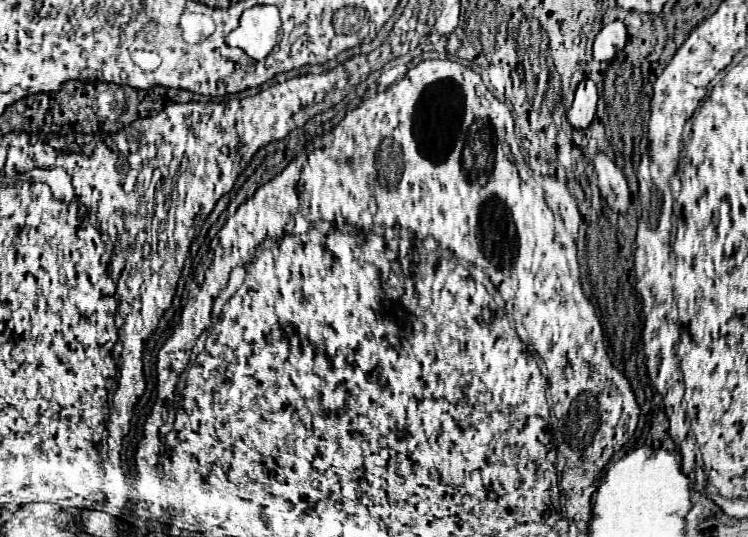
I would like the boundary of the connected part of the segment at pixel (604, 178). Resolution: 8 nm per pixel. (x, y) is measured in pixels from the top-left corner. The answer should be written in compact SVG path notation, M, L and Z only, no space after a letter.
M602 152L594 156L594 170L598 174L598 188L606 204L612 210L624 214L630 204L630 190L622 170Z

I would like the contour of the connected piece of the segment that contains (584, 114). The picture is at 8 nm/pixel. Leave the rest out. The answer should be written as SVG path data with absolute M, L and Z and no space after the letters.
M584 78L578 84L572 108L568 110L568 122L574 128L588 128L596 114L596 102L598 102L596 84L590 78Z

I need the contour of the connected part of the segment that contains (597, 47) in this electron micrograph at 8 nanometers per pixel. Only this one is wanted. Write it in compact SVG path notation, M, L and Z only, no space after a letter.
M614 20L614 22L606 24L606 26L598 32L598 36L596 36L596 40L594 40L594 52L592 52L592 54L594 54L594 60L596 60L596 62L612 60L612 58L616 56L616 52L624 48L626 38L628 38L626 26L624 26L620 20Z

